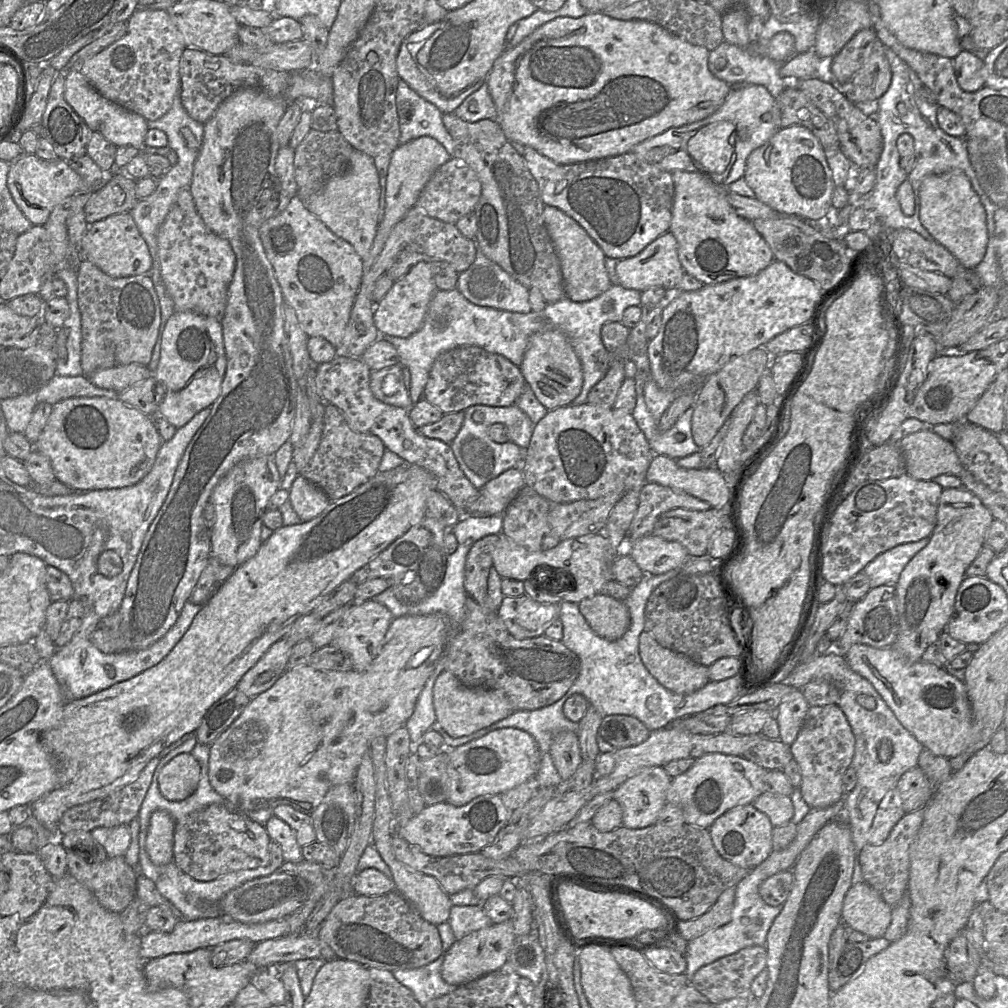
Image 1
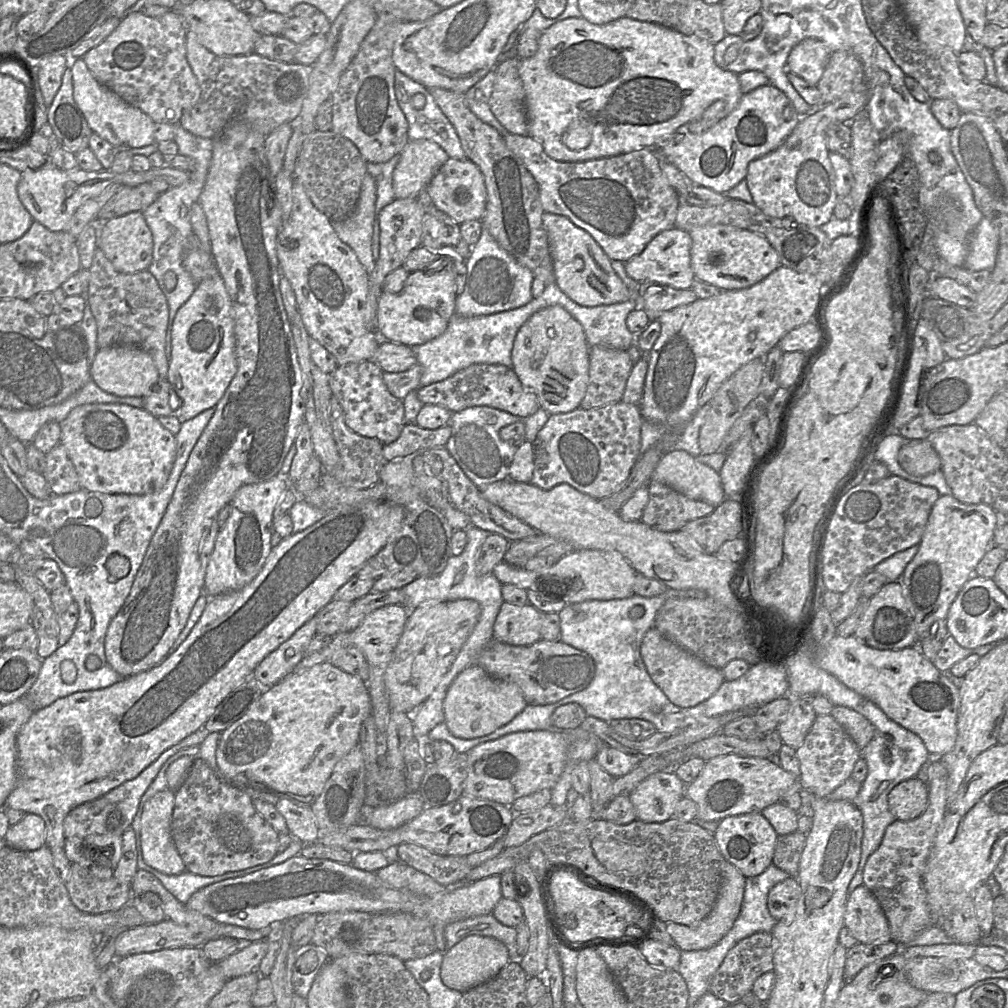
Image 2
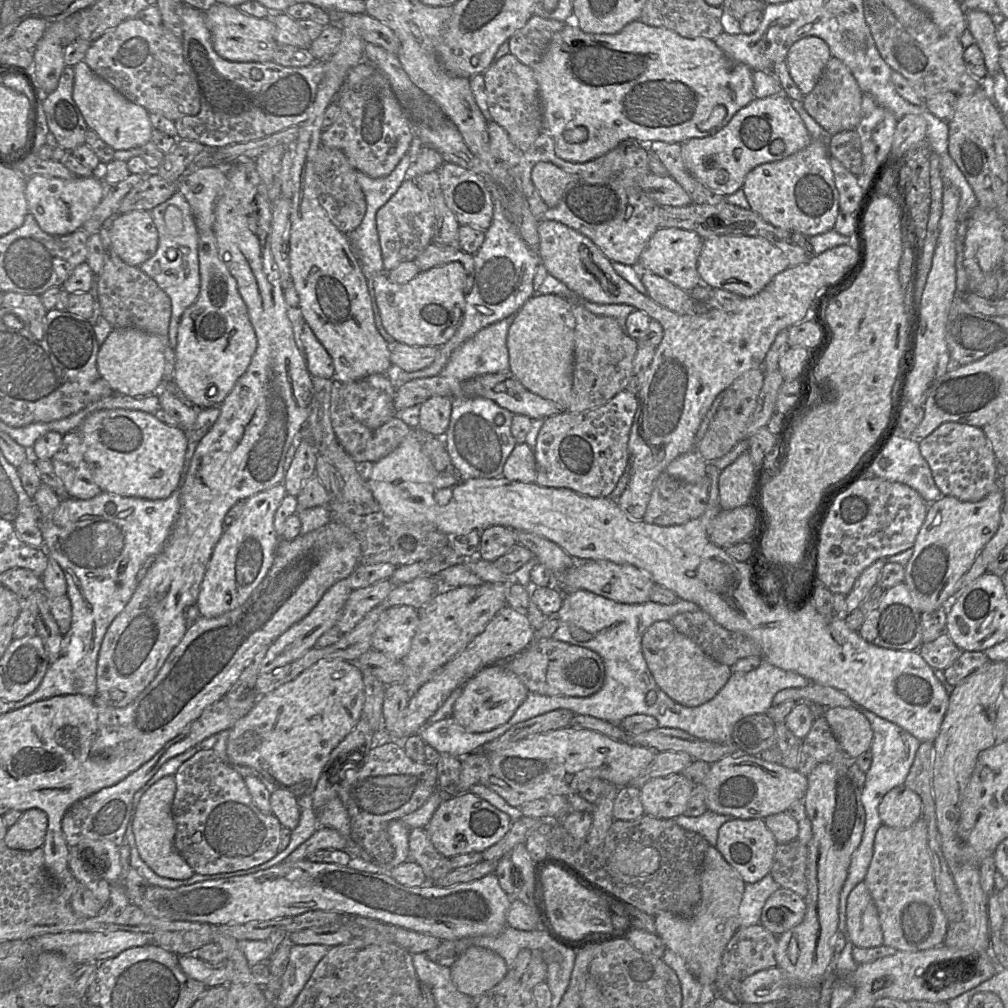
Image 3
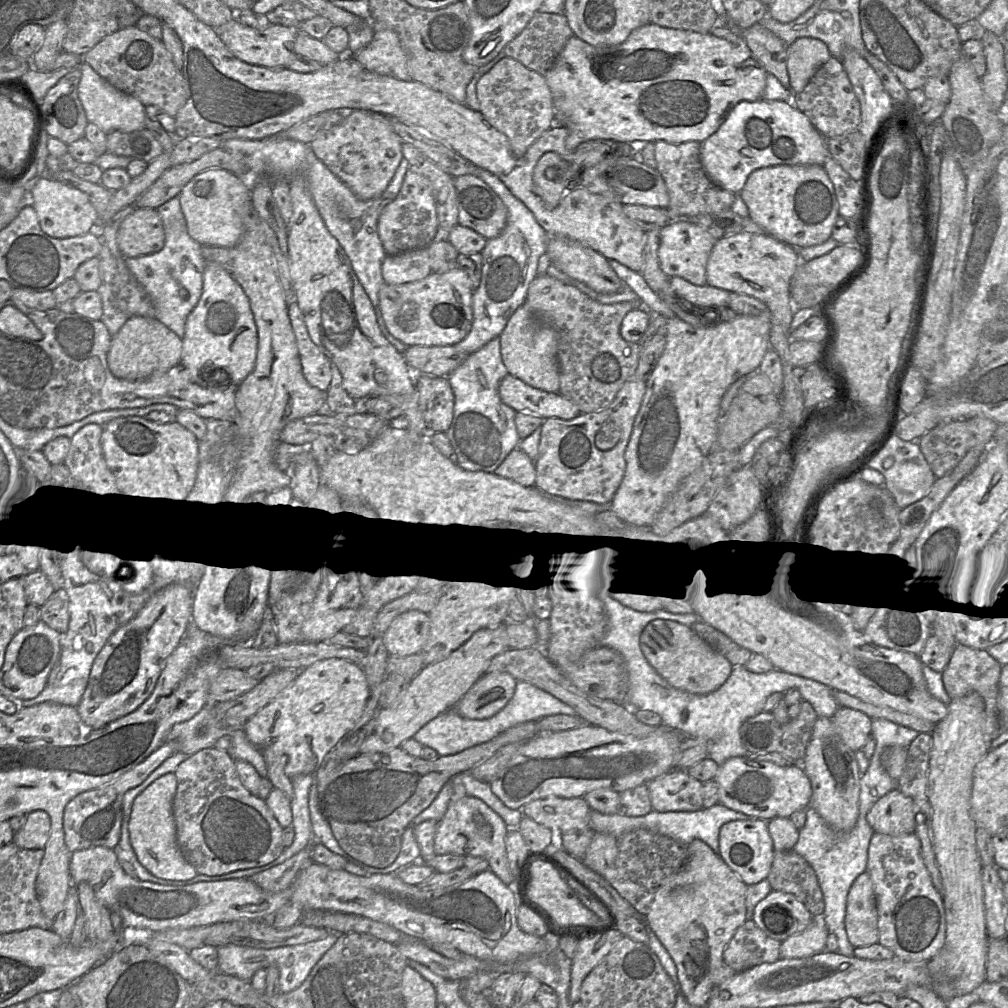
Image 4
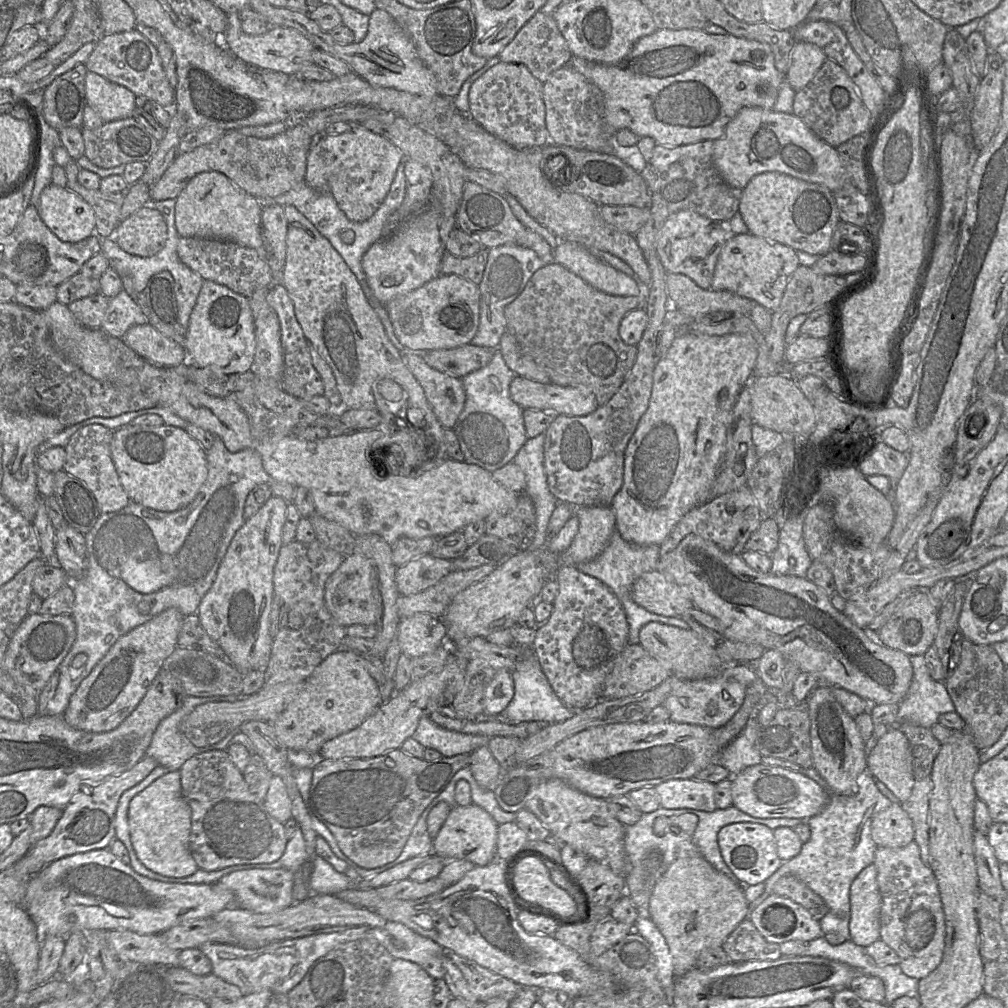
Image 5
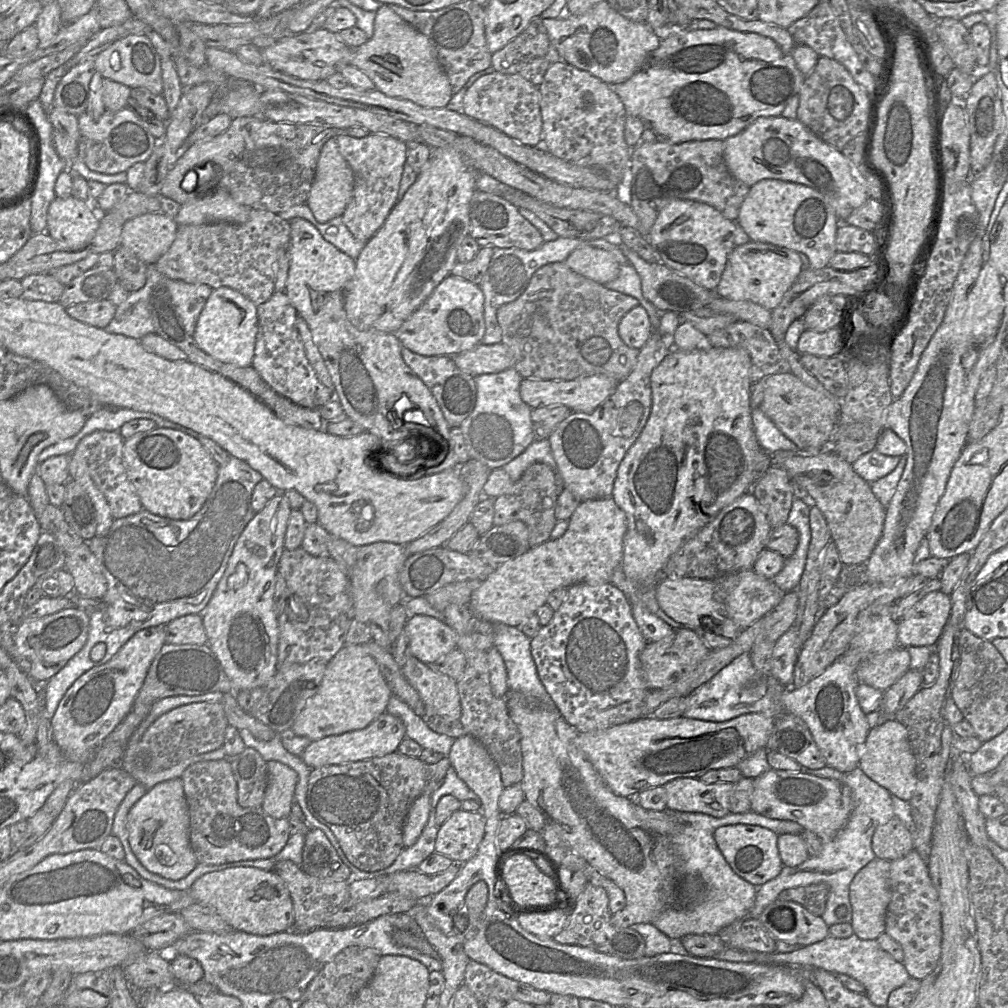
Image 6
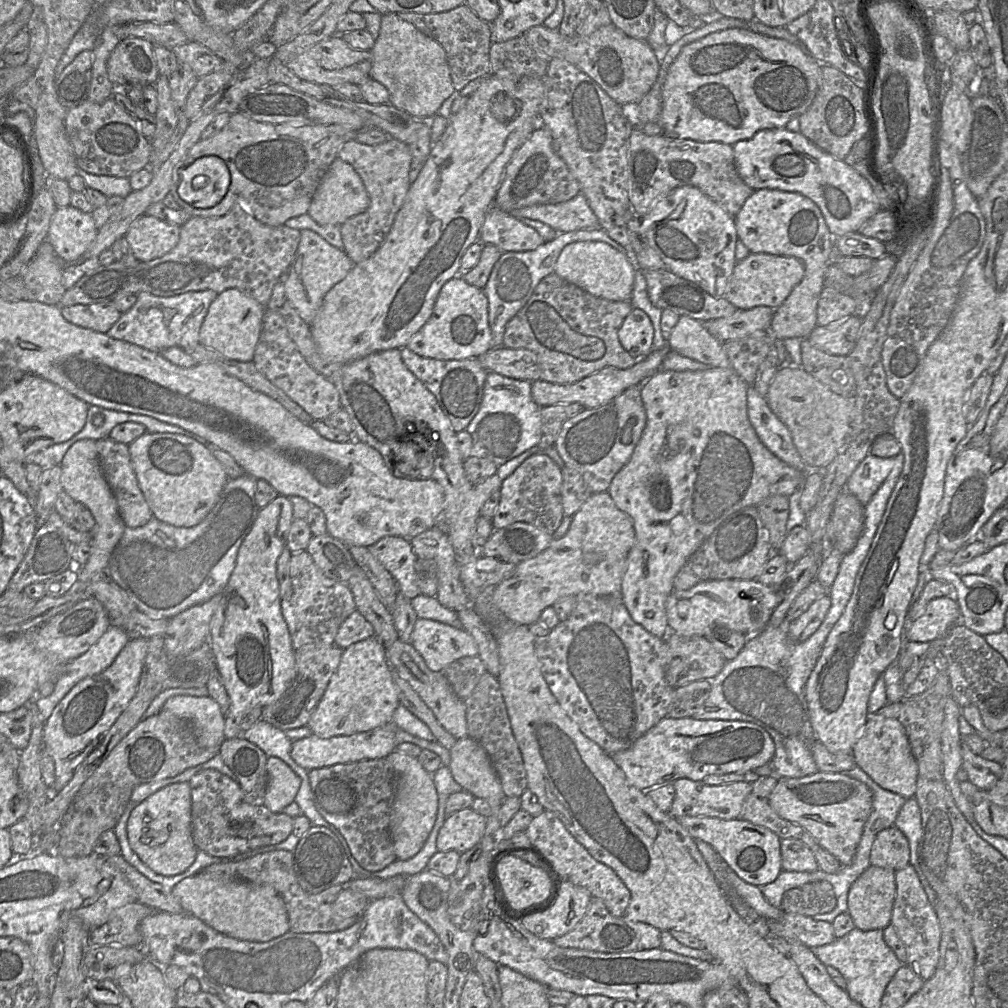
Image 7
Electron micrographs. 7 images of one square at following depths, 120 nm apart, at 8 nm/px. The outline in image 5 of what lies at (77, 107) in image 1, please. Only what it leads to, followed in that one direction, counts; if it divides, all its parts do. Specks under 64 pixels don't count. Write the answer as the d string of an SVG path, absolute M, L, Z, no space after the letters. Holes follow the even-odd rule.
M91 71L85 76L85 98L103 122L132 117L136 108L133 92Z

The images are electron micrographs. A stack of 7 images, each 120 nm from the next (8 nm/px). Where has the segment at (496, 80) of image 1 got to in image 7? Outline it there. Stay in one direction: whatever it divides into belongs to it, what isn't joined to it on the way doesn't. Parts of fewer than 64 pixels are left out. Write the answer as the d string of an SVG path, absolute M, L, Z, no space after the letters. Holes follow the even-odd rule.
M730 28L718 32L711 33L697 41L694 41L690 44L687 44L682 48L674 62L671 64L671 66L668 68L668 72L666 75L666 79L663 85L662 89L662 99L663 99L663 105L662 105L662 112L659 118L658 124L660 125L662 129L662 134L668 139L673 139L673 140L694 140L698 142L721 142L729 145L734 145L736 142L741 141L741 140L747 140L752 138L758 131L764 130L764 129L777 129L777 128L785 128L786 124L794 117L799 117L802 113L804 113L809 106L811 105L819 84L820 84L820 71L821 71L821 65L826 65L826 64L821 64L818 61L816 61L812 56L810 56L805 48L801 48L800 46L797 46L795 44L792 44L786 40L783 39L778 39L778 38L773 38L769 36L765 36L756 32L752 32L747 29L742 29L742 28Z

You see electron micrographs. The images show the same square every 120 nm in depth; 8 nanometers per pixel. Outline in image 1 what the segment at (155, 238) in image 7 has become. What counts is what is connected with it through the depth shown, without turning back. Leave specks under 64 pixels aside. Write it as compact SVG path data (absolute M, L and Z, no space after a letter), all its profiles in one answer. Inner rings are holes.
M130 213L111 215L103 220L88 224L81 241L81 257L93 263L113 278L149 275L152 257Z

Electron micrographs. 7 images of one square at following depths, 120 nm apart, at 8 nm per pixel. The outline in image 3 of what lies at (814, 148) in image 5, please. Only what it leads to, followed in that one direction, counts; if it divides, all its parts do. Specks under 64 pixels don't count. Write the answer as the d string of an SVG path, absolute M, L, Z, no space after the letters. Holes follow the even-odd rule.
M782 93L754 98L714 135L682 143L681 154L686 168L697 180L711 190L728 196L742 187L746 175L753 168L782 160L808 146L812 140L801 116Z

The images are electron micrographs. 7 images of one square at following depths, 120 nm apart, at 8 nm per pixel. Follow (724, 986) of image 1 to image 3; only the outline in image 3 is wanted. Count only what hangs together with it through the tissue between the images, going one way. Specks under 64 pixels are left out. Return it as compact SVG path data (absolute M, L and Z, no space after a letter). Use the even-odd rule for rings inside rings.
M760 924L739 928L723 952L714 984L717 993L730 980L743 981L758 971L777 966L777 940L778 936Z

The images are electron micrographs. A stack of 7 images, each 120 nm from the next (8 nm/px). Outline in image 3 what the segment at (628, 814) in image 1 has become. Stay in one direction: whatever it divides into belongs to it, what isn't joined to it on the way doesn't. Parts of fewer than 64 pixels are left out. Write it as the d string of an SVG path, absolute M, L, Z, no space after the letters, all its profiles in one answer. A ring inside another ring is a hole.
M681 773L649 780L640 788L644 813L659 819L683 815L694 787Z

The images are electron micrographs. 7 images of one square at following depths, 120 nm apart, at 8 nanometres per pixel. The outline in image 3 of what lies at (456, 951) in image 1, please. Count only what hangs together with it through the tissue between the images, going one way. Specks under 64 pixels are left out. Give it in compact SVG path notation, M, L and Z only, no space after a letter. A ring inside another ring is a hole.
M476 946L465 950L450 967L456 988L471 998L494 987L507 972L505 960L499 954Z

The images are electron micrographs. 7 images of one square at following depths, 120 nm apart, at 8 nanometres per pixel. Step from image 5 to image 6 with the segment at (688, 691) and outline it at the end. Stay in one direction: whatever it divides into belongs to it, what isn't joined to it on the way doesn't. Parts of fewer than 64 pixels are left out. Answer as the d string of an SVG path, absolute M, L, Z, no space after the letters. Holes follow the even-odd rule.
M744 653L685 697L683 717L724 722L748 713L761 713L774 719L786 712L782 709L781 698L789 689L790 687L782 685L770 674L757 671L752 664L750 653Z

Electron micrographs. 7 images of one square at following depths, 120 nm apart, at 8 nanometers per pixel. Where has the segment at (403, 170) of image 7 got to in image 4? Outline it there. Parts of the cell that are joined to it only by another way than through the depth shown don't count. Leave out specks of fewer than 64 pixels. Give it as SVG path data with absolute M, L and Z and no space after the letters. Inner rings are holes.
M353 110L343 122L318 132L310 144L315 156L361 200L378 197L388 186L403 159L402 140L393 131L388 117L382 114Z

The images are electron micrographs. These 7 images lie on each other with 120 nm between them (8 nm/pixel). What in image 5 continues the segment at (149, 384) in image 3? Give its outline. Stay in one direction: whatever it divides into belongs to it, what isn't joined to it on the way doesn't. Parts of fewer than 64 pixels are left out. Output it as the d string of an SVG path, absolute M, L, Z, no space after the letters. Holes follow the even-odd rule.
M149 323L130 327L122 341L141 358L156 366L180 367L189 363L184 347Z

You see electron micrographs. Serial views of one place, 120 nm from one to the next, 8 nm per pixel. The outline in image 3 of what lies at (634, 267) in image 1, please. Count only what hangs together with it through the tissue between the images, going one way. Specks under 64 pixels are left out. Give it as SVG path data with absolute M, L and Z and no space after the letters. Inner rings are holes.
M658 228L642 252L637 268L639 271L650 271L672 282L679 288L690 291L703 284L697 270L704 239L695 231L680 228Z

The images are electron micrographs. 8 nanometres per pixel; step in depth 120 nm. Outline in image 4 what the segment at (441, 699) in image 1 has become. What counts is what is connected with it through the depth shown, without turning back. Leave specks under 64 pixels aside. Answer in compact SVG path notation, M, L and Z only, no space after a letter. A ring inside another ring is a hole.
M506 672L485 673L456 704L456 712L467 719L491 718L511 700L517 682Z

